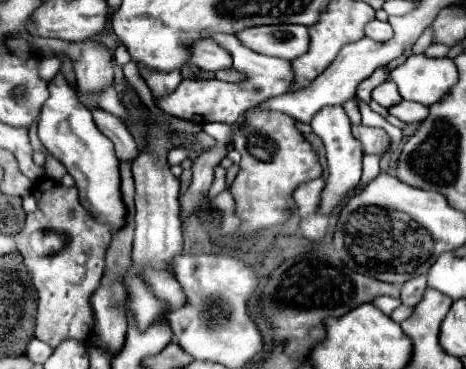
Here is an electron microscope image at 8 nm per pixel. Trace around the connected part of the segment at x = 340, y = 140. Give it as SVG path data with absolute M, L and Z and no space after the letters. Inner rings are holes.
M330 106L330 108L320 110L320 112L312 118L310 126L312 126L314 134L318 134L318 136L322 138L322 142L324 142L324 146L326 146L330 176L328 176L326 188L322 190L320 212L328 216L328 214L340 204L340 200L346 196L346 192L350 192L350 190L360 182L364 150L362 150L360 140L356 140L356 138L352 136L352 132L350 132L350 118L346 116L346 112L344 112L342 106Z

